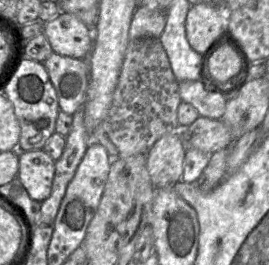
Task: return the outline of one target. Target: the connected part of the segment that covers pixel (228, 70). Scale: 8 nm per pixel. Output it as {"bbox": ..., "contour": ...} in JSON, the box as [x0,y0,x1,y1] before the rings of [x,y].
{"bbox":[202,41,242,86],"contour":[[[226,41],[208,57],[202,68],[202,78],[208,77],[214,86],[238,76],[241,68],[242,57],[238,49],[232,42]]]}

